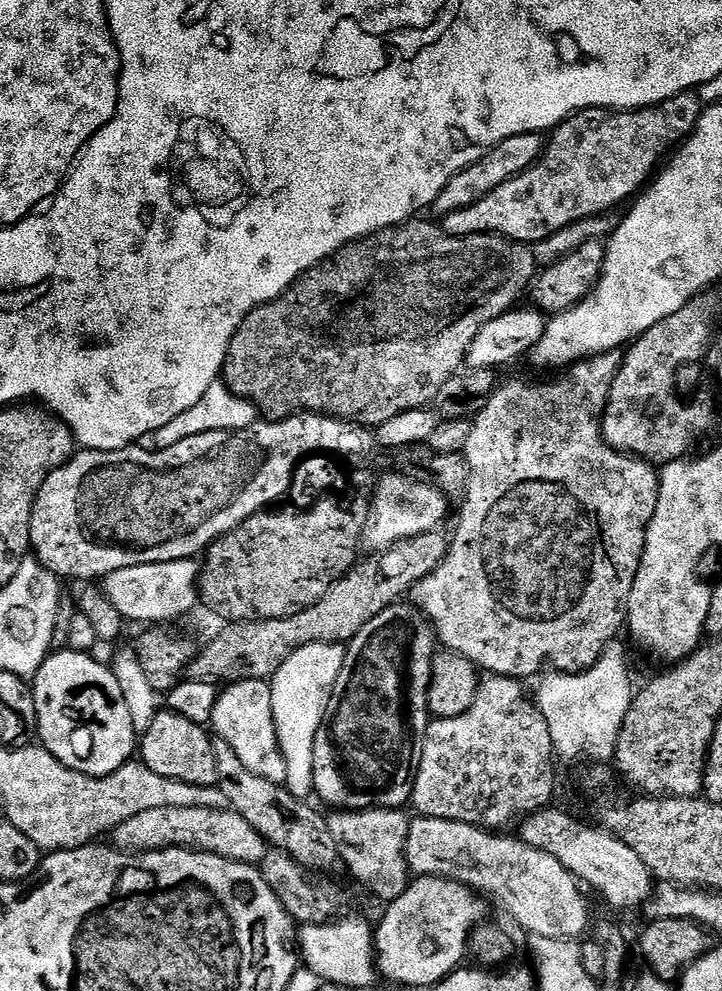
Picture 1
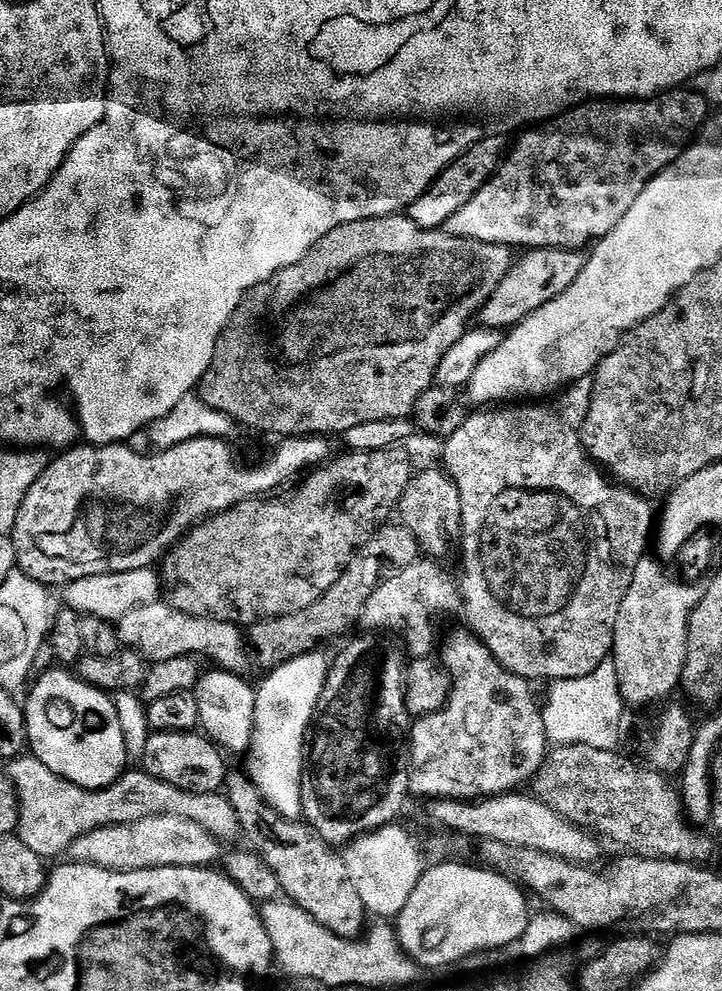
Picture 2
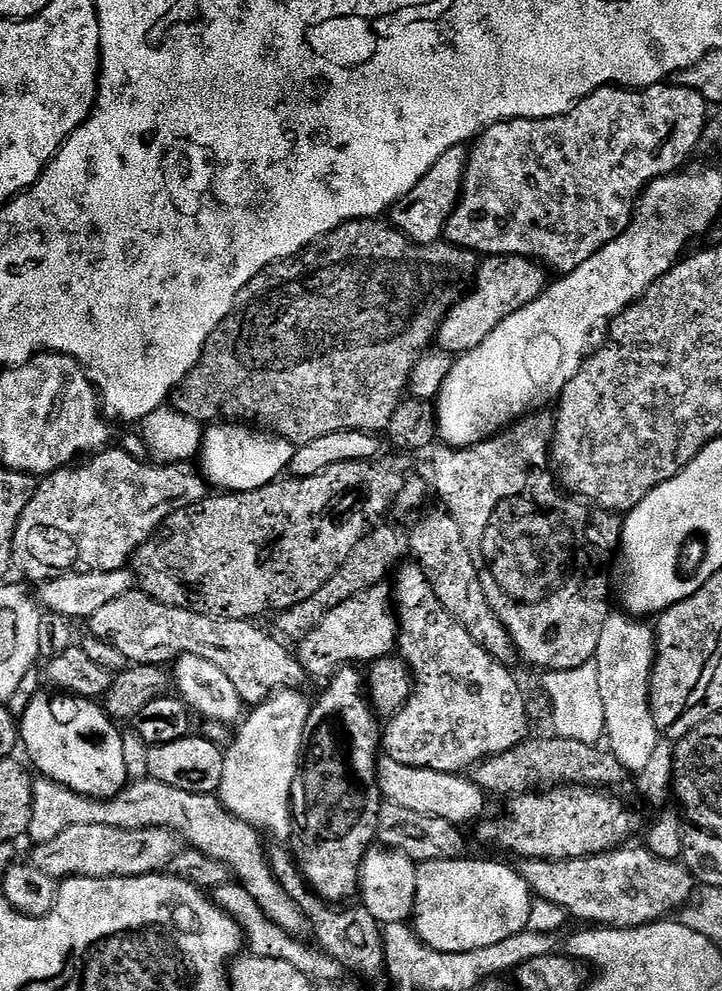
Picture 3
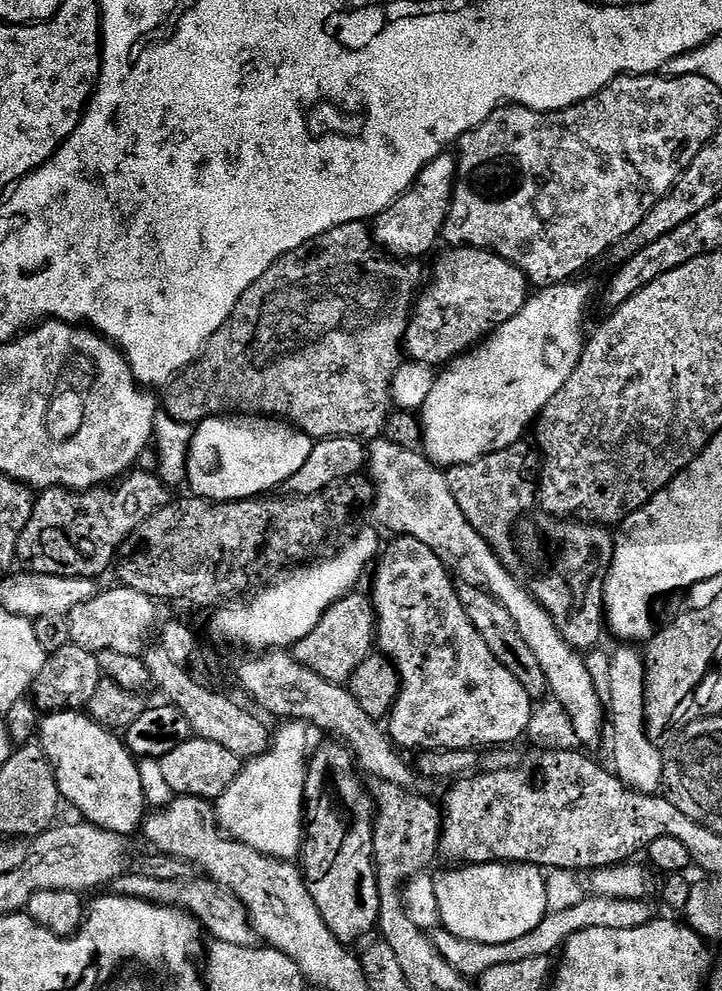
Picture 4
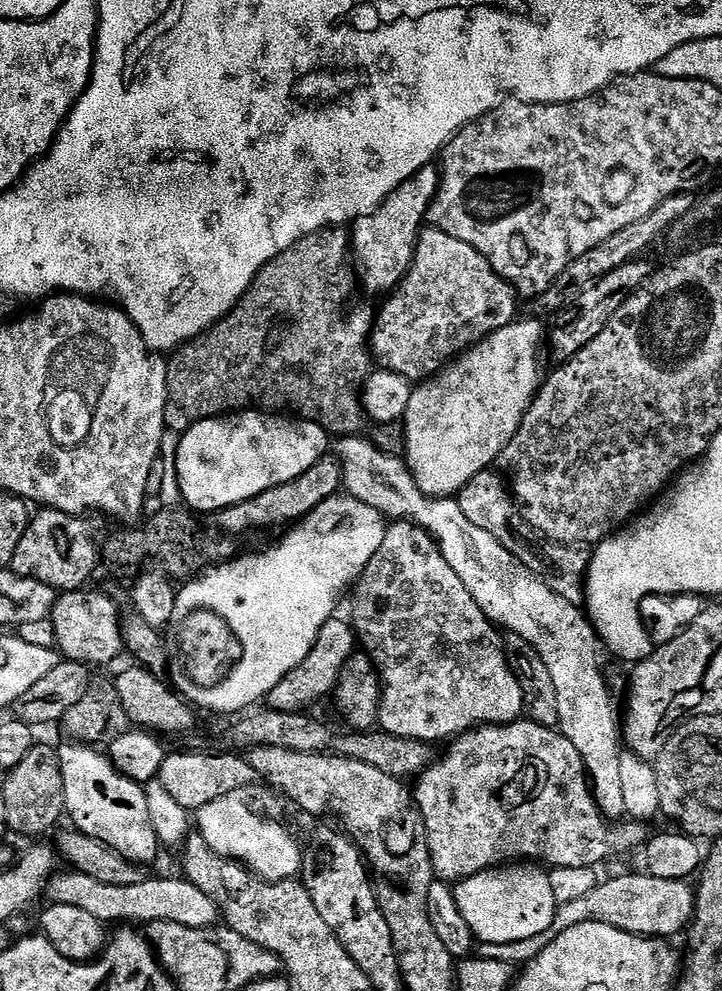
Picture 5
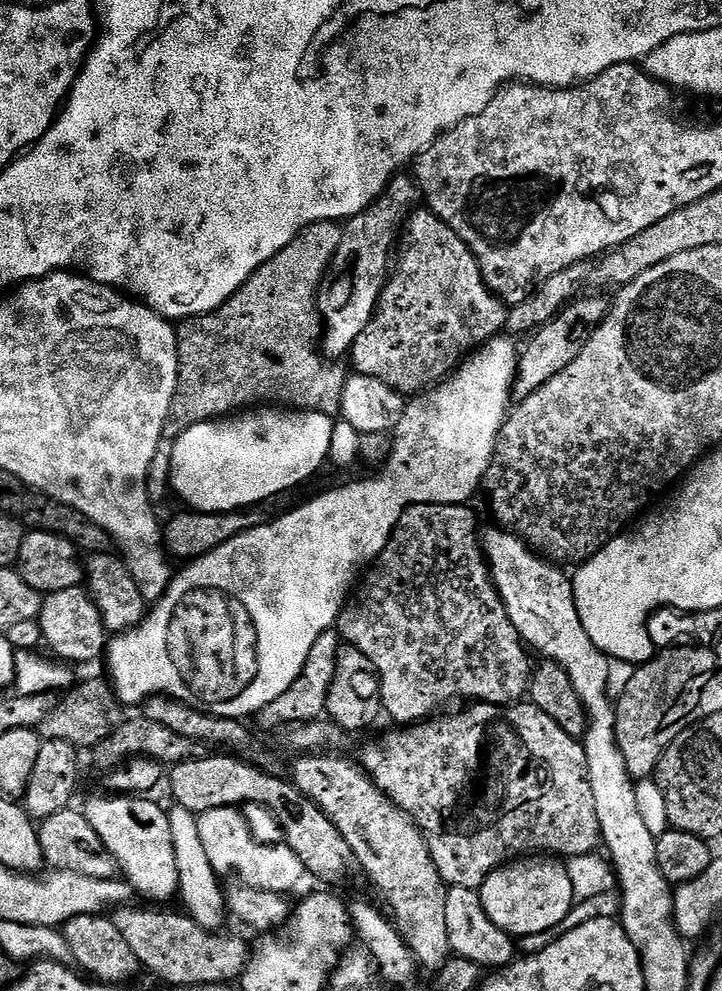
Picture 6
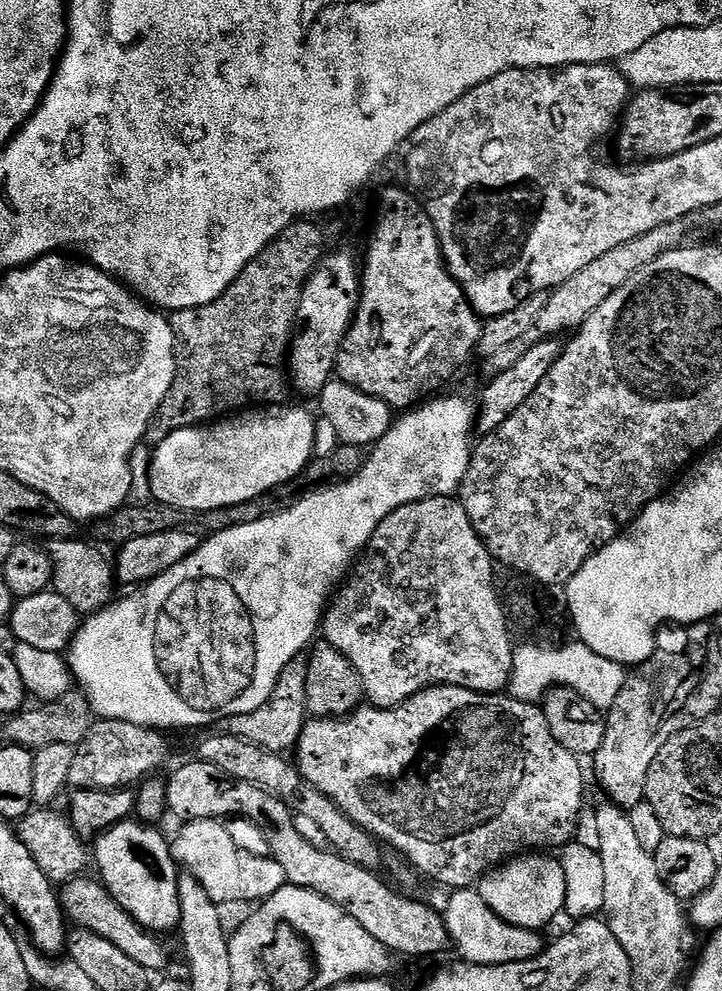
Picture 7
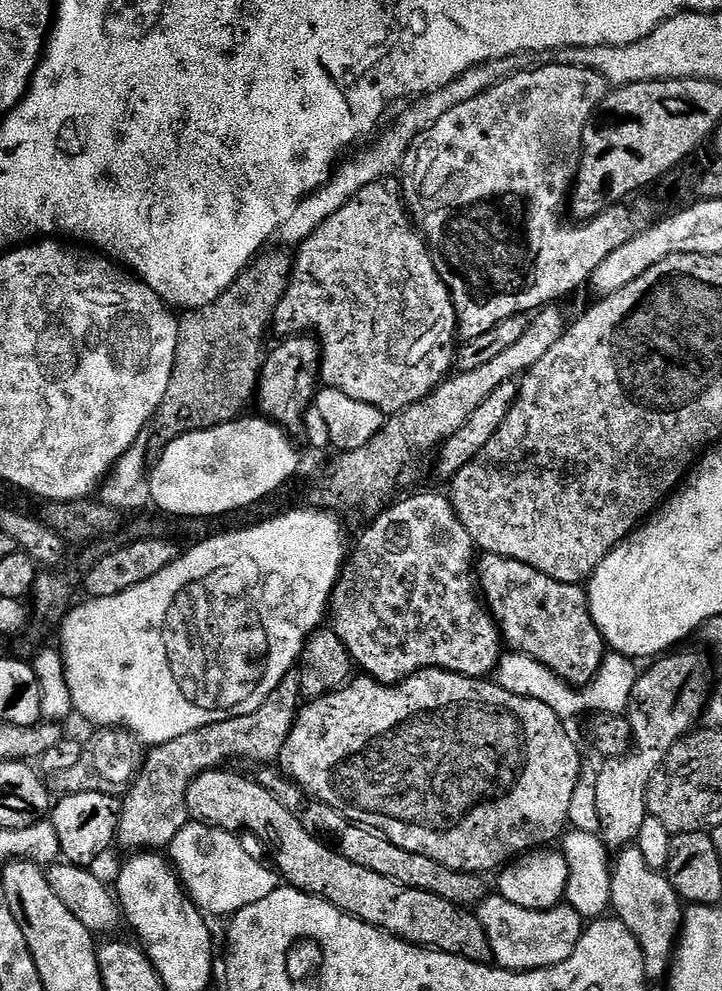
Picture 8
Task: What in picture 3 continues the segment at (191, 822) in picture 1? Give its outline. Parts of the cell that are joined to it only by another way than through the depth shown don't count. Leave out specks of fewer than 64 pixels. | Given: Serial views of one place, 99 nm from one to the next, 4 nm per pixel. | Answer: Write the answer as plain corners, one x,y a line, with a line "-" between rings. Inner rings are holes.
70,826
70,830
62,830
62,834
58,834
58,838
54,838
49,844
39,845
40,860
39,867
47,870
53,878
71,878
73,876
90,876
102,878
103,876
151,876
153,874
163,873
170,866
176,855
182,851
182,837
179,832
173,831
171,828
139,828
138,830
130,830
129,828
115,828
114,826

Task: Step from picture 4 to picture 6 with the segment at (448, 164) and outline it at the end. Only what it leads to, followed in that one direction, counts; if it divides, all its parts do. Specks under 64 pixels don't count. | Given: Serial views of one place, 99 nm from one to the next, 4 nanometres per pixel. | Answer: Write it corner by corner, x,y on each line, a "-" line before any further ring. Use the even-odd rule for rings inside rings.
404,175
393,176
388,187
370,207
357,216
349,216
341,227
336,252
316,293
316,311
322,317
322,352
325,357
340,358
343,352
344,355
351,353
358,334
362,334
374,315
380,291
390,274
390,253
397,243
398,229
409,215
411,204
418,200
418,188
413,177

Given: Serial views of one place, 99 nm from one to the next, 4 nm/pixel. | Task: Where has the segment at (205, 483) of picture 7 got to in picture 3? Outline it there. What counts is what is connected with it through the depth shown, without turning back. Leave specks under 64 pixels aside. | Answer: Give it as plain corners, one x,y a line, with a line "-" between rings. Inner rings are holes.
228,422
223,426
207,429
202,449
205,468
203,471
213,485
216,483
220,487
217,489
230,492
258,490
281,479
287,473
284,471
289,471
297,449
297,445
285,436
277,436
267,430
257,430
240,422

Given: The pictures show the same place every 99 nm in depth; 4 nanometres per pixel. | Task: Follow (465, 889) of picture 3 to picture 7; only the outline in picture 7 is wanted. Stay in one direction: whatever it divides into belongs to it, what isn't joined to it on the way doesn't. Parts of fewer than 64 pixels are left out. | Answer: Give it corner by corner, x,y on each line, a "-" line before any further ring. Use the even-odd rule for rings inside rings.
521,854
487,873
479,881
478,890
486,906
506,922
519,928
544,930
556,915
564,912
566,874
555,855

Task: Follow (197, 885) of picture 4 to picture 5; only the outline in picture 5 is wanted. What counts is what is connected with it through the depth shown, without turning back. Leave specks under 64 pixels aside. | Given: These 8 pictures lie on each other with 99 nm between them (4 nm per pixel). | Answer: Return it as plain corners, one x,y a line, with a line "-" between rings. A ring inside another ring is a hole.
60,870
48,881
46,896
49,896
47,899
54,904
79,906
86,910
86,914
94,914
94,918
108,926
117,922
147,926
150,922
168,921
191,928
213,927
220,916
217,905
187,879
179,879
150,878
146,882
138,882
135,886
110,886
106,882
98,882
98,878
90,878
75,870

